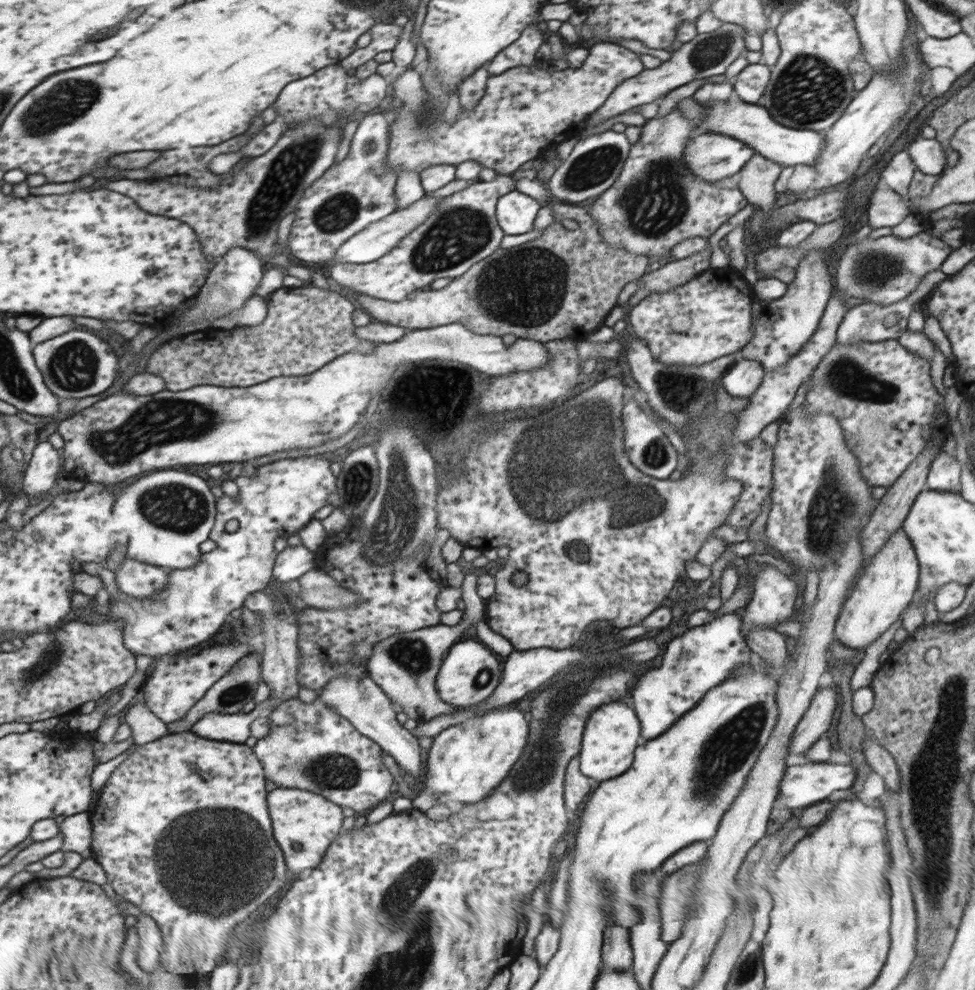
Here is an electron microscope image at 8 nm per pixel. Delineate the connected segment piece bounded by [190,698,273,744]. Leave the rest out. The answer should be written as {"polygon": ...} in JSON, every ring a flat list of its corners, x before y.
{"polygon":[[268,698,257,704,249,713,224,714,209,712,200,720,197,720,190,731,208,740,242,744,251,735,250,724,252,724,252,721,269,713,271,706,273,706,273,698]]}

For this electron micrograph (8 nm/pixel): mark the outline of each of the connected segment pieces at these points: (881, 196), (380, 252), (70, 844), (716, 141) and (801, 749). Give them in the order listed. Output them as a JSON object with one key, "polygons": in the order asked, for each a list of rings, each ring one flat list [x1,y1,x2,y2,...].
{"polygons":[[[882,182,872,194,867,209,868,224,873,229,893,228,912,214,902,196]],[[425,195,420,200,414,202,404,208,404,210,396,210,372,224,369,224,366,228,363,228,360,232,351,236,344,244,341,244,336,252,333,254,334,262,337,263,352,263,352,264,364,264,375,260,378,260,381,256,384,256,387,252,390,252,406,234,411,230,414,230,419,224,422,224,431,212,437,207,437,204,443,198,436,198,435,196]],[[90,811,68,816,59,825,59,830,64,835,61,850,78,852,83,860,91,856,92,822,90,821]],[[702,132,689,140,684,160,692,174,714,183,738,175,754,153,753,148,734,137]],[[834,687,820,689,813,697,808,710,802,715,788,743,789,759,805,754,812,745,830,728,834,710,836,710,836,694]]]}

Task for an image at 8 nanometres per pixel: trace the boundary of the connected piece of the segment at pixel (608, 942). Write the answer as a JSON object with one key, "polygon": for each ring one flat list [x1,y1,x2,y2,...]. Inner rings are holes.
{"polygon":[[621,929,604,932,601,957,603,966,618,972,630,970,633,965,633,951,629,944,629,931]]}

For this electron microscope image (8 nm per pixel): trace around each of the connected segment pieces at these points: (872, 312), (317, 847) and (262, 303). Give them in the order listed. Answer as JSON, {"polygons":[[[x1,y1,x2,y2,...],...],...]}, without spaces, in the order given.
{"polygons":[[[938,269,936,273,929,272,922,279,915,292,908,296,907,301,901,300,892,305,876,305,870,302,848,309,837,330,836,343,838,345,856,345,864,342,878,343,882,342,882,340,897,340,900,333,906,331,908,317,914,310,914,304,920,302,929,292,933,292,933,289,947,278,948,276]],[[276,788,268,794,268,810,274,824,274,836,278,846,284,852,286,866,292,872,302,872,306,868,316,868,322,862,328,846,340,834,343,820,343,808,332,804,330,800,296,788]],[[255,294,244,302,244,306,226,317,216,320,211,326,218,329,232,329,238,326,254,327,260,325,267,316,267,298]]]}

